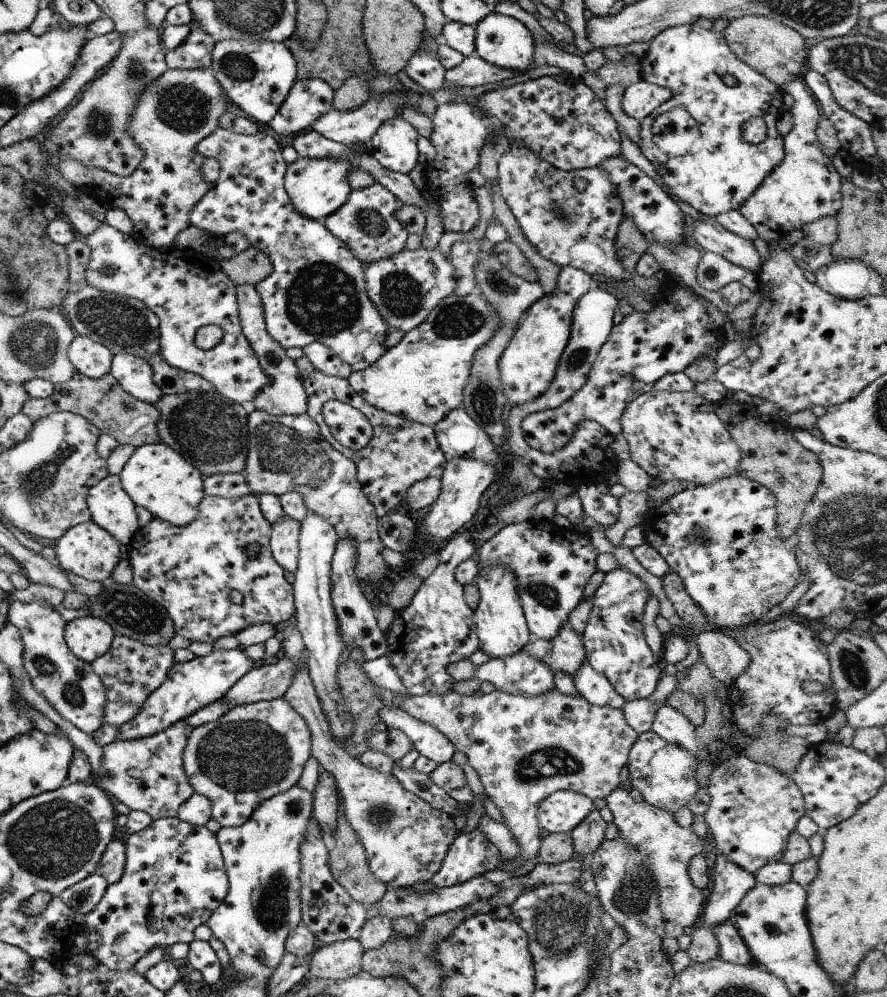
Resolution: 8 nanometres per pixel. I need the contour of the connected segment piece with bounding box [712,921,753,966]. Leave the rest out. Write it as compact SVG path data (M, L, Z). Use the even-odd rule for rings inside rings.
M730 921L712 927L719 942L719 958L735 965L750 965L753 963L751 954L744 944L738 929Z

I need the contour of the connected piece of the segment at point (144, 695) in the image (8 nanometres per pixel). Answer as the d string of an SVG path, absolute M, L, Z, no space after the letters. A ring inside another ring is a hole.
M116 634L110 650L91 662L94 672L105 686L108 701L120 701L140 707L166 679L175 663L174 650L168 644L151 647L140 641Z

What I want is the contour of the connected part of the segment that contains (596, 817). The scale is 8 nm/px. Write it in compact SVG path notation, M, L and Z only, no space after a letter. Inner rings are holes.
M594 809L574 830L571 830L575 854L592 854L606 840L604 834L607 823L598 811Z

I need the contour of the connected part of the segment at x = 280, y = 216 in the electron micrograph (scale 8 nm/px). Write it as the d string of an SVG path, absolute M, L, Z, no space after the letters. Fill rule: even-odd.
M218 128L198 143L197 151L206 158L218 158L221 171L206 196L191 210L189 221L209 237L225 237L228 232L240 232L248 238L250 245L270 257L272 274L255 284L262 299L270 336L285 349L322 343L347 362L353 371L364 370L384 356L388 350L384 340L391 329L368 296L366 265L356 258L345 242L328 231L323 222L296 210L284 186L288 164L282 154L283 148L273 135L267 129L256 135L241 135Z

